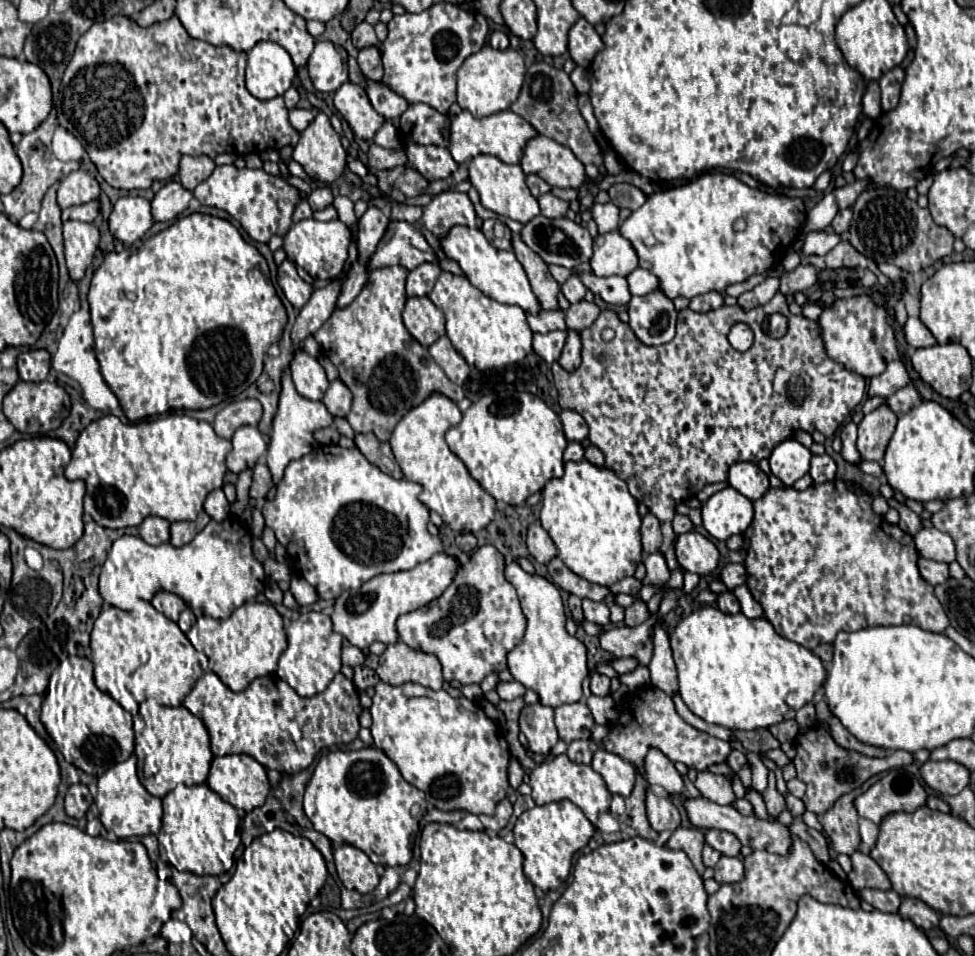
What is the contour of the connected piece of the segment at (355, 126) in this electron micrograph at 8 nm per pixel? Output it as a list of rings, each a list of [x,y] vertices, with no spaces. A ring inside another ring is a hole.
[[[350,80],[334,92],[334,106],[348,120],[352,132],[364,140],[370,140],[386,122],[386,118],[372,108],[364,88]]]

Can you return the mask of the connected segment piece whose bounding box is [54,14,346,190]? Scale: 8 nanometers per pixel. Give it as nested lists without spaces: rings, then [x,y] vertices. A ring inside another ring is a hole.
[[[114,16],[110,20],[98,22],[94,24],[80,40],[76,46],[76,52],[62,76],[62,84],[60,84],[60,94],[58,94],[58,102],[56,102],[56,118],[58,118],[58,126],[62,126],[64,130],[68,130],[70,134],[78,136],[78,140],[82,142],[84,150],[88,152],[90,160],[94,162],[98,174],[112,186],[112,188],[120,188],[120,190],[144,190],[150,188],[152,182],[170,182],[176,174],[178,174],[178,162],[182,156],[200,156],[206,154],[210,158],[214,158],[220,152],[230,152],[230,154],[238,154],[238,156],[248,156],[248,154],[258,154],[262,150],[280,150],[284,146],[296,146],[292,158],[306,170],[306,174],[320,182],[320,184],[330,184],[336,178],[340,178],[342,170],[346,168],[346,152],[342,148],[340,136],[334,132],[330,120],[326,114],[318,114],[306,130],[302,130],[302,134],[298,134],[298,130],[290,124],[288,120],[288,110],[284,106],[284,98],[272,98],[272,100],[258,100],[254,98],[246,86],[244,86],[244,68],[246,68],[246,52],[234,52],[226,46],[212,46],[208,42],[202,40],[194,40],[188,36],[188,32],[184,30],[184,26],[180,24],[180,20],[176,16],[172,16],[166,22],[156,22],[150,28],[140,28],[136,22],[132,22],[126,16]]]

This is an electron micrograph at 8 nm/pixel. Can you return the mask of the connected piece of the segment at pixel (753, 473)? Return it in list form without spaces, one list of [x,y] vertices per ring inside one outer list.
[[[736,462],[730,466],[728,484],[750,500],[758,500],[768,490],[768,476],[752,462]]]

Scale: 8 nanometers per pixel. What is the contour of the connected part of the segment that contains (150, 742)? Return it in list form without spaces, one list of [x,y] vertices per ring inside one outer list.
[[[146,700],[140,706],[140,712],[134,718],[134,724],[136,724],[134,754],[138,758],[138,778],[152,796],[158,796],[158,798],[166,796],[168,782],[172,786],[178,786],[178,784],[194,786],[194,784],[206,782],[208,768],[214,756],[210,750],[208,730],[200,718],[196,718],[184,706],[172,708],[172,706],[162,706],[154,700]]]

